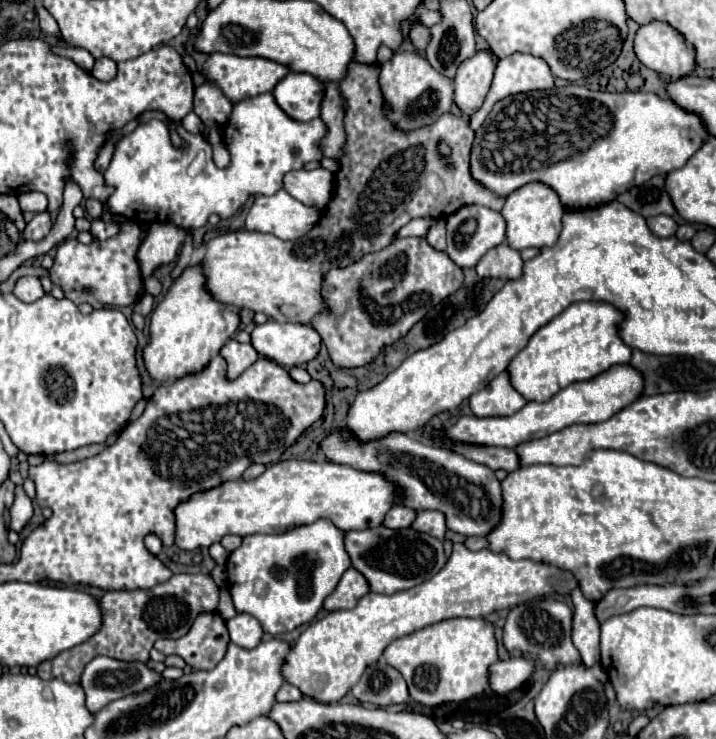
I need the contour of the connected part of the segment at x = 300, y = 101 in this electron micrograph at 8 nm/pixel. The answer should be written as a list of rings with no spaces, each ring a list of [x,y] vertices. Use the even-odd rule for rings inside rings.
[[[288,74],[282,78],[272,90],[276,104],[294,120],[308,122],[318,118],[320,102],[324,96],[324,88],[318,78],[310,74]]]

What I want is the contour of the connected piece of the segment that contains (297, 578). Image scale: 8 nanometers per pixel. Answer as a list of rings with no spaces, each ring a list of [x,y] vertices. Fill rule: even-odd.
[[[320,518],[312,524],[296,526],[284,534],[246,536],[240,548],[236,548],[226,560],[228,590],[230,590],[236,612],[252,614],[262,624],[264,632],[270,632],[270,634],[292,632],[294,628],[308,624],[312,618],[316,618],[316,614],[322,610],[326,596],[334,592],[340,576],[348,568],[350,568],[350,558],[344,548],[344,532],[336,528],[332,522],[328,522],[328,518]],[[304,588],[308,590],[308,596],[300,596],[300,590]]]

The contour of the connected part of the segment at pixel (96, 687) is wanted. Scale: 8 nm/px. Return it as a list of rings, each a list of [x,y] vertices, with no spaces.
[[[96,656],[92,662],[88,662],[88,666],[82,672],[80,684],[86,692],[86,708],[94,714],[100,708],[104,708],[108,702],[124,698],[128,694],[134,692],[142,692],[150,686],[154,686],[162,676],[154,670],[150,670],[146,664],[142,662],[122,662],[122,660],[114,660],[110,656]]]

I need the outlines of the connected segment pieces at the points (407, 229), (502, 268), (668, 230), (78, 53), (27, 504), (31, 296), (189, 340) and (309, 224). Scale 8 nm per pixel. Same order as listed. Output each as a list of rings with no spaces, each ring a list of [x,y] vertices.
[[[416,218],[398,230],[398,236],[428,236],[428,230],[440,222],[440,218]]]
[[[506,242],[494,246],[484,254],[484,258],[480,258],[480,262],[476,264],[476,272],[478,276],[484,278],[506,278],[506,280],[520,278],[522,274],[520,252],[512,250]]]
[[[664,214],[646,218],[646,222],[648,222],[650,230],[652,230],[656,236],[662,236],[662,238],[674,236],[674,234],[676,234],[676,228],[678,228],[678,224],[674,222],[674,218],[672,218],[672,216],[664,216]]]
[[[52,46],[52,52],[54,54],[60,54],[64,58],[70,58],[72,62],[76,62],[82,70],[90,72],[92,66],[94,66],[94,58],[92,54],[88,54],[88,50],[84,48],[74,48],[74,46],[66,46],[66,48],[60,48],[60,46]]]
[[[16,486],[14,504],[10,506],[10,530],[20,532],[28,524],[28,520],[32,518],[32,514],[34,514],[32,500],[24,494],[22,486]]]
[[[24,276],[16,282],[16,288],[14,288],[14,294],[22,300],[22,302],[36,302],[38,298],[44,296],[44,290],[42,290],[42,284],[36,276]]]
[[[202,264],[188,266],[170,286],[164,300],[150,316],[150,344],[144,348],[144,364],[152,378],[166,382],[182,378],[190,372],[200,372],[208,360],[232,338],[240,326],[236,310],[214,300],[206,290]]]
[[[278,190],[272,196],[256,196],[246,216],[246,230],[268,232],[282,240],[296,240],[308,234],[318,218],[320,210],[316,206],[302,204],[286,190]]]

